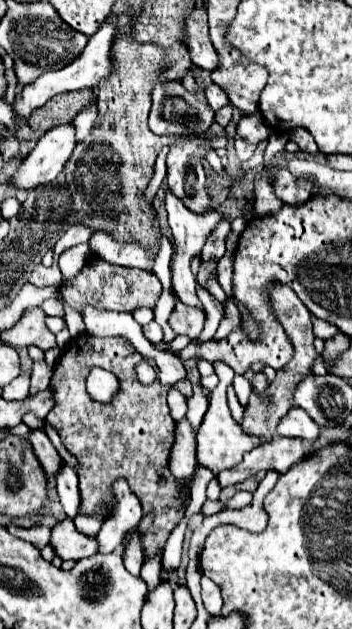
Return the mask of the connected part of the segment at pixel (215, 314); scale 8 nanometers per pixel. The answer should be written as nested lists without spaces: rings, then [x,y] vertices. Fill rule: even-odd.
[[[197,285],[197,295],[205,307],[206,320],[198,342],[206,342],[213,338],[221,319],[223,318],[224,305],[217,301],[206,289]]]

